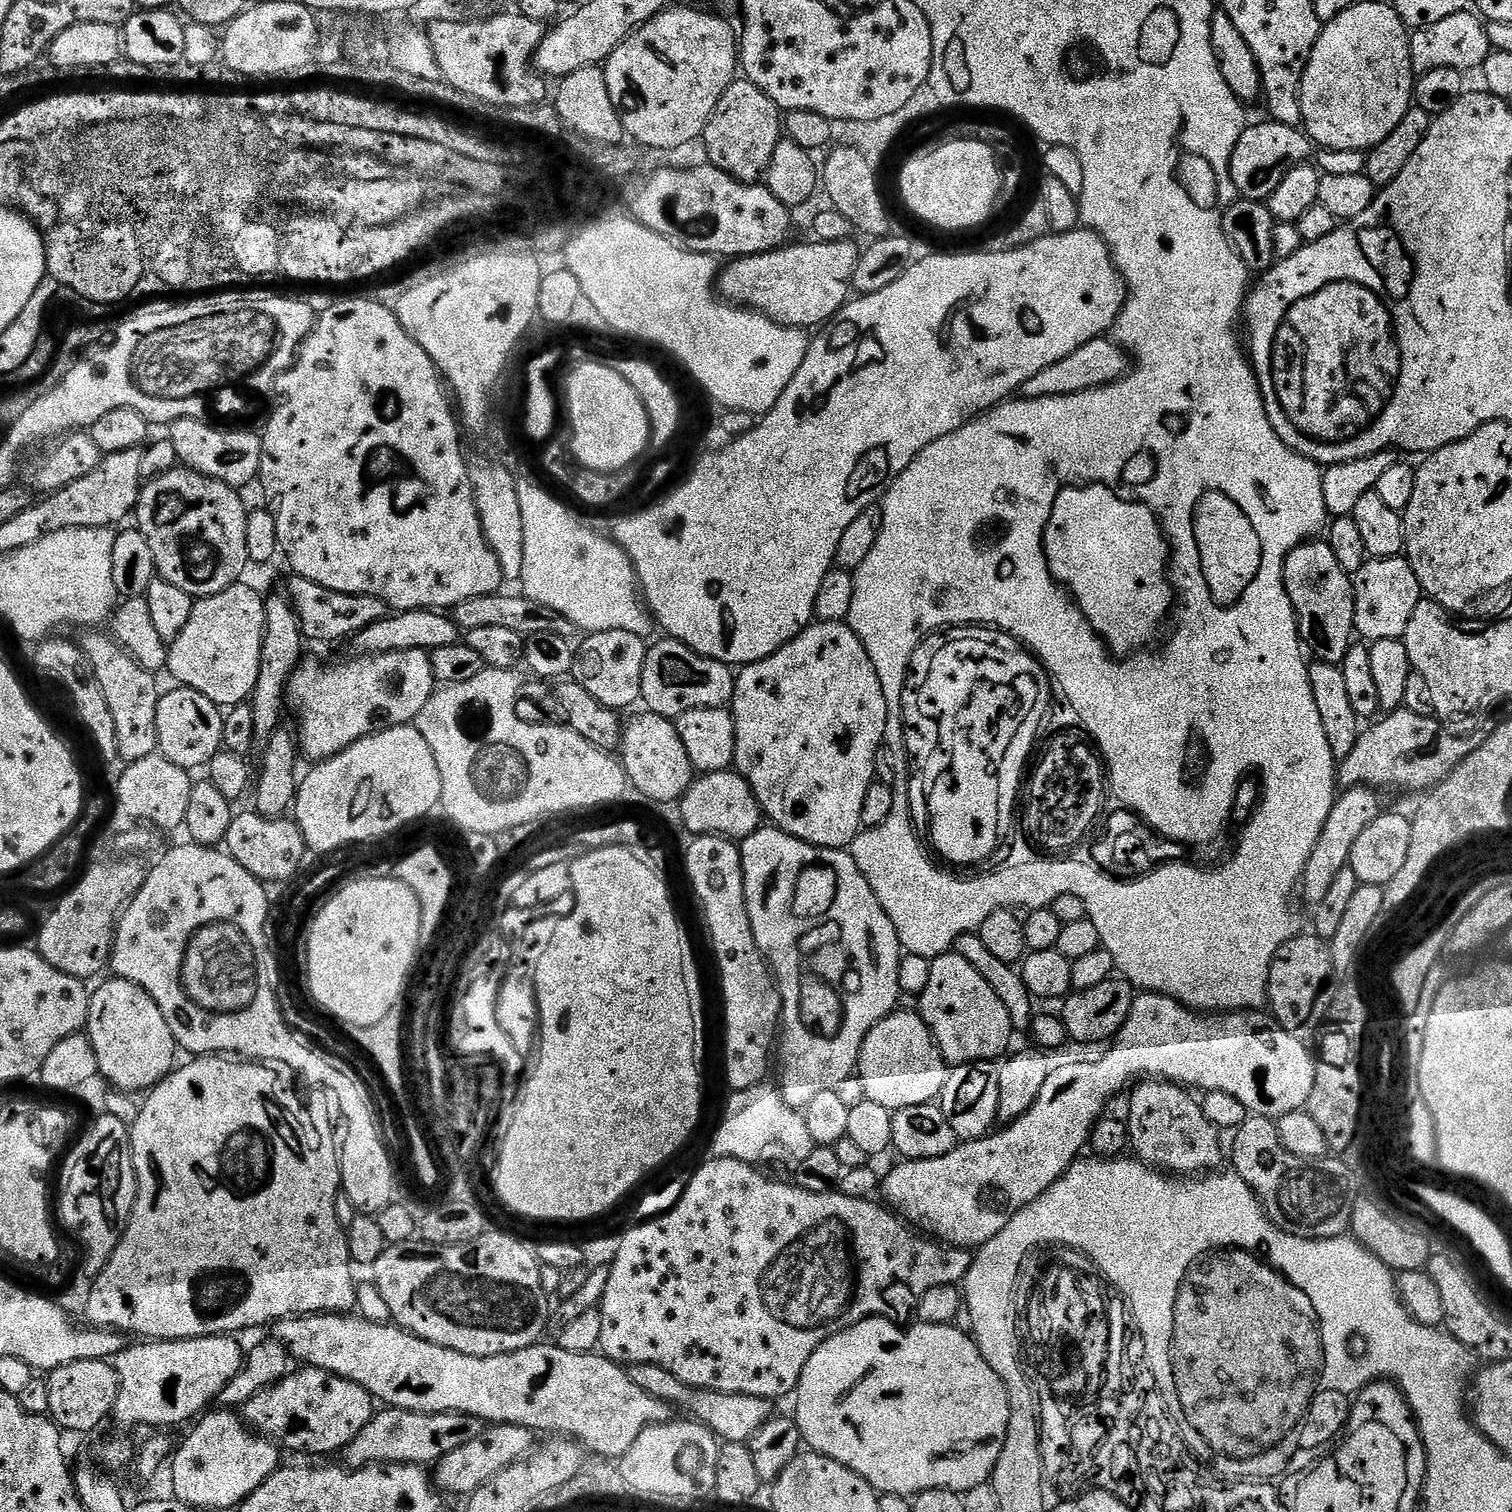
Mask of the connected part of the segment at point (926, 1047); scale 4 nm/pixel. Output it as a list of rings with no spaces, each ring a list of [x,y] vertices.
[[[897,1010],[878,1022],[866,1034],[860,1051],[858,1077],[865,1086],[865,1097],[893,1110],[933,1103],[946,1086],[949,1071],[950,1065],[942,1058],[932,1032],[916,1010]]]

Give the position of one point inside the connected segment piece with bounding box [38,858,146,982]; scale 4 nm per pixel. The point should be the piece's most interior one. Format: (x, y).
(77, 936)

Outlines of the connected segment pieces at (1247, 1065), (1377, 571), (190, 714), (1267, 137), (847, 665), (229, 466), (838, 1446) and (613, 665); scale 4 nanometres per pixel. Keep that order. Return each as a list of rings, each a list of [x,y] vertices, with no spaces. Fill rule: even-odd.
[[[1141,991],[1133,999],[1130,1014],[1111,1041],[1109,1052],[1102,1053],[1097,1060],[1053,1067],[1038,1094],[1038,1102],[1034,1102],[1022,1118],[1001,1127],[1001,1132],[996,1130],[979,1140],[957,1143],[956,1148],[942,1158],[900,1162],[883,1177],[883,1199],[921,1233],[931,1234],[953,1248],[979,1249],[981,1244],[998,1235],[1018,1210],[1046,1194],[1058,1178],[1068,1173],[1069,1166],[1081,1159],[1083,1152],[1080,1151],[1089,1147],[1092,1131],[1109,1111],[1108,1100],[1114,1099],[1124,1087],[1135,1085],[1141,1078],[1167,1080],[1192,1090],[1200,1087],[1204,1092],[1231,1094],[1246,1106],[1249,1114],[1279,1118],[1301,1111],[1314,1090],[1318,1060],[1304,1043],[1301,1037],[1290,1034],[1271,1015],[1260,1010],[1241,1010],[1221,1016],[1201,1014],[1170,996]]]
[[[1403,555],[1377,560],[1369,558],[1364,561],[1362,570],[1354,573],[1354,583],[1355,635],[1368,642],[1403,640],[1406,626],[1410,626],[1410,618],[1422,599],[1420,583],[1408,559]]]
[[[172,686],[165,691],[158,702],[159,755],[170,758],[174,766],[189,770],[203,769],[222,750],[222,726],[224,712],[221,705],[210,702],[206,694],[183,686]]]
[[[1275,122],[1267,123],[1249,123],[1244,129],[1242,138],[1238,138],[1238,146],[1234,146],[1230,174],[1237,193],[1245,200],[1267,201],[1268,196],[1274,194],[1278,182],[1282,182],[1282,178],[1286,178],[1286,174],[1290,174],[1294,166],[1305,163],[1314,152],[1312,141],[1299,127]]]
[[[813,622],[803,628],[786,646],[779,648],[770,658],[762,658],[753,664],[745,664],[736,672],[736,685],[730,711],[736,727],[736,759],[735,771],[746,778],[746,782],[754,790],[754,798],[760,803],[761,813],[768,816],[773,825],[781,828],[786,834],[798,838],[807,844],[819,848],[847,849],[854,838],[862,831],[862,802],[866,798],[866,790],[877,779],[876,755],[881,752],[886,734],[886,694],[882,694],[882,682],[878,682],[878,674],[874,670],[874,662],[870,662],[870,654],[866,654],[866,646],[854,634],[847,622]]]
[[[175,420],[173,424],[167,425],[166,436],[174,442],[180,464],[193,472],[209,476],[218,482],[226,482],[237,490],[244,490],[251,480],[253,483],[259,477],[262,439],[255,431],[213,428],[203,420]]]
[[[872,1316],[868,1320],[858,1322],[853,1328],[843,1328],[838,1334],[822,1342],[822,1346],[818,1346],[814,1354],[810,1354],[806,1370],[802,1370],[802,1378],[794,1393],[794,1419],[800,1431],[801,1441],[811,1451],[819,1456],[829,1456],[842,1466],[854,1470],[854,1474],[862,1477],[877,1493],[898,1494],[909,1498],[915,1498],[926,1490],[950,1490],[965,1494],[975,1487],[989,1483],[992,1472],[998,1466],[998,1454],[1002,1454],[1002,1446],[1006,1446],[1006,1430],[1010,1430],[1010,1394],[1002,1378],[998,1378],[994,1370],[990,1370],[990,1362],[986,1362],[986,1358],[978,1350],[975,1339],[965,1329],[964,1333],[952,1324],[916,1322],[913,1325],[913,1328],[904,1329],[897,1321]]]
[[[606,630],[585,635],[583,639],[576,648],[571,679],[607,708],[625,710],[637,703],[642,690],[642,666],[646,666],[649,649],[645,637],[630,634],[630,630]]]

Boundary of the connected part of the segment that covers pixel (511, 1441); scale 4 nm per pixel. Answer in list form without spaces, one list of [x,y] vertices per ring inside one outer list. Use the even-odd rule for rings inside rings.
[[[494,1424],[485,1427],[478,1438],[466,1442],[466,1446],[458,1446],[458,1450],[450,1450],[450,1454],[436,1461],[434,1483],[441,1493],[449,1492],[452,1496],[467,1498],[486,1482],[490,1482],[499,1472],[525,1459],[533,1451],[532,1439],[534,1433],[531,1428],[513,1424]]]

